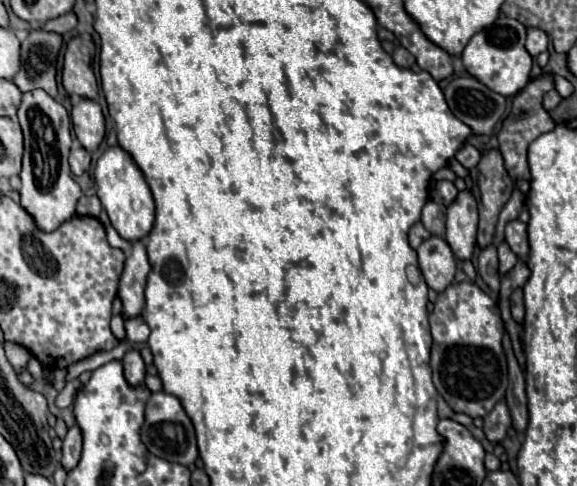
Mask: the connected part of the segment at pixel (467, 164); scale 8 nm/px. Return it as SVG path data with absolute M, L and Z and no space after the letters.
M467 143L467 145L455 155L455 159L457 159L465 169L473 169L473 167L477 165L477 161L479 161L479 151L477 151L471 143Z

